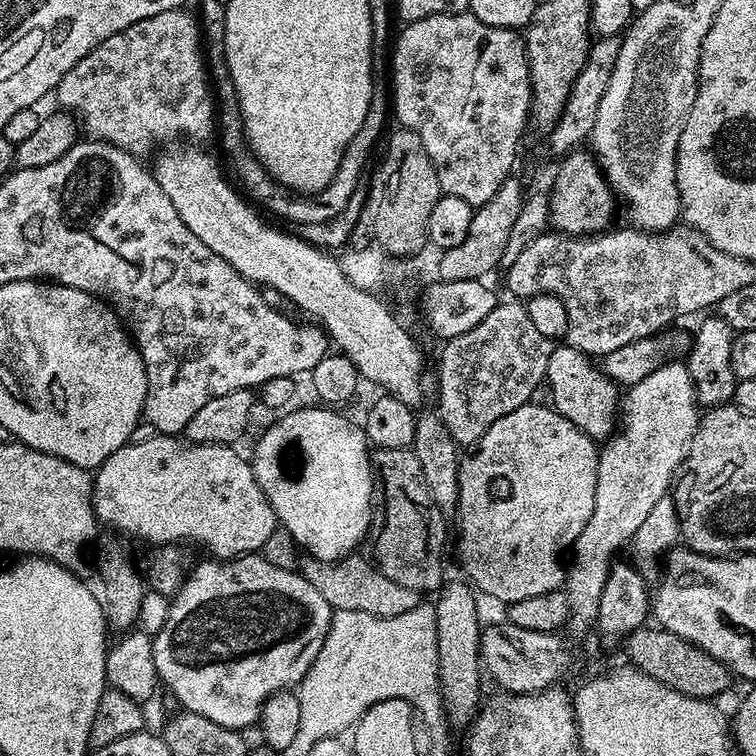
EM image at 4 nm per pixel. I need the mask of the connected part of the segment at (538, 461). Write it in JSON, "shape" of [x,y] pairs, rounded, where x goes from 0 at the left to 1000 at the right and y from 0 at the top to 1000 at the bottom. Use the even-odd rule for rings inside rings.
{"shape":[[[700,532],[679,542],[668,552],[659,554],[626,587],[618,601],[610,602],[608,620],[606,622],[606,689],[608,688],[608,746],[614,750],[612,761],[622,769],[623,776],[631,784],[642,783],[651,794],[663,794],[667,802],[680,796],[690,796],[690,791],[708,791],[712,786],[737,782],[745,774],[749,761],[749,746],[741,734],[750,731],[765,709],[770,706],[770,696],[780,690],[780,679],[786,675],[786,648],[791,632],[790,583],[776,577],[759,558],[750,556],[734,540],[724,533],[709,534]]]}

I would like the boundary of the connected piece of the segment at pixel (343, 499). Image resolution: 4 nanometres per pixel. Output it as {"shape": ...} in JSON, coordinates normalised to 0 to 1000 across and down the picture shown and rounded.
{"shape":[[[418,538],[423,540],[377,544],[372,556],[362,557],[345,574],[339,599],[331,603],[331,612],[344,647],[365,676],[369,697],[377,698],[406,734],[429,741],[450,741],[476,725],[476,713],[492,693],[495,624],[489,618],[489,589],[475,560],[464,561],[438,538]]]}

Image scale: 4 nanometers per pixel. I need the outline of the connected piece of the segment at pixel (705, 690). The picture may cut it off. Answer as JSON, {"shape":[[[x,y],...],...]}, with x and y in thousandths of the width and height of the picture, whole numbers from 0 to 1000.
{"shape":[[[872,828],[841,831],[828,843],[831,868],[837,880],[876,902],[882,910],[915,921],[921,926],[942,926],[952,921],[971,903],[971,896],[956,876],[934,865],[921,852],[903,847],[897,839]]]}

